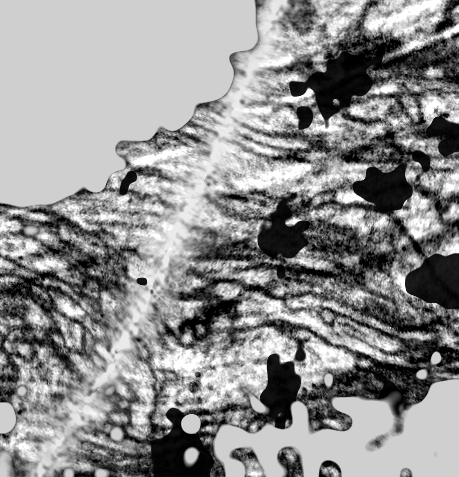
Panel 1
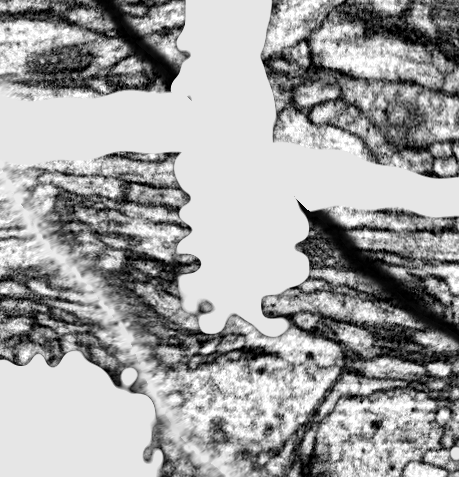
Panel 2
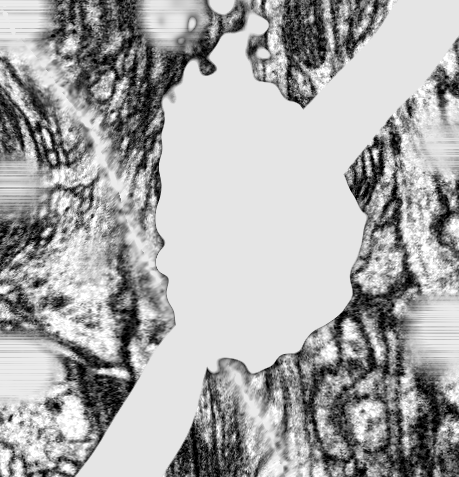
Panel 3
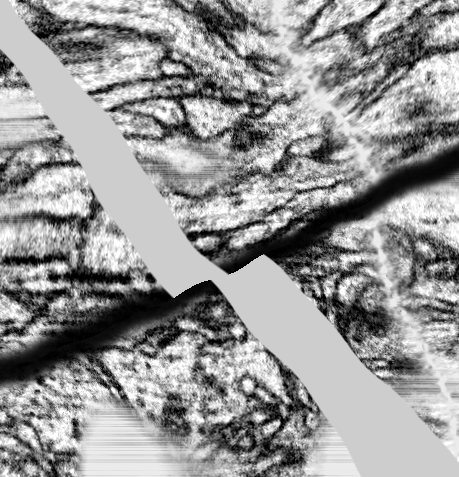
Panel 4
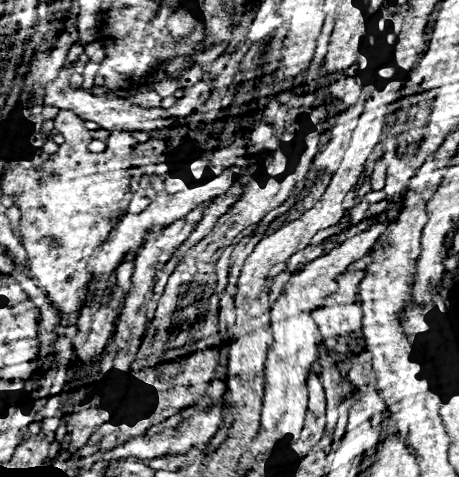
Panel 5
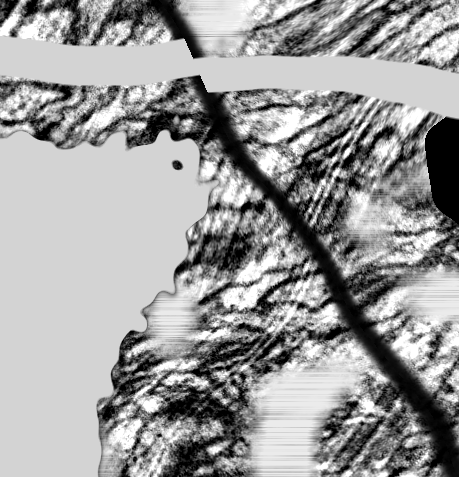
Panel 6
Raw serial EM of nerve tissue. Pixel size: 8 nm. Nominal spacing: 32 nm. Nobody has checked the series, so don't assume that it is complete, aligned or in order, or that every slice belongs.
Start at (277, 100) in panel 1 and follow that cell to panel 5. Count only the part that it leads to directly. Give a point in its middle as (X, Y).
(341, 316)

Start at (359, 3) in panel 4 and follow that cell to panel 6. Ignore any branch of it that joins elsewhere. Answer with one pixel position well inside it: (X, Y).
(21, 103)

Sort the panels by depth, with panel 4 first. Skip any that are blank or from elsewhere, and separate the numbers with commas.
4, 6, 2, 5, 3, 1

